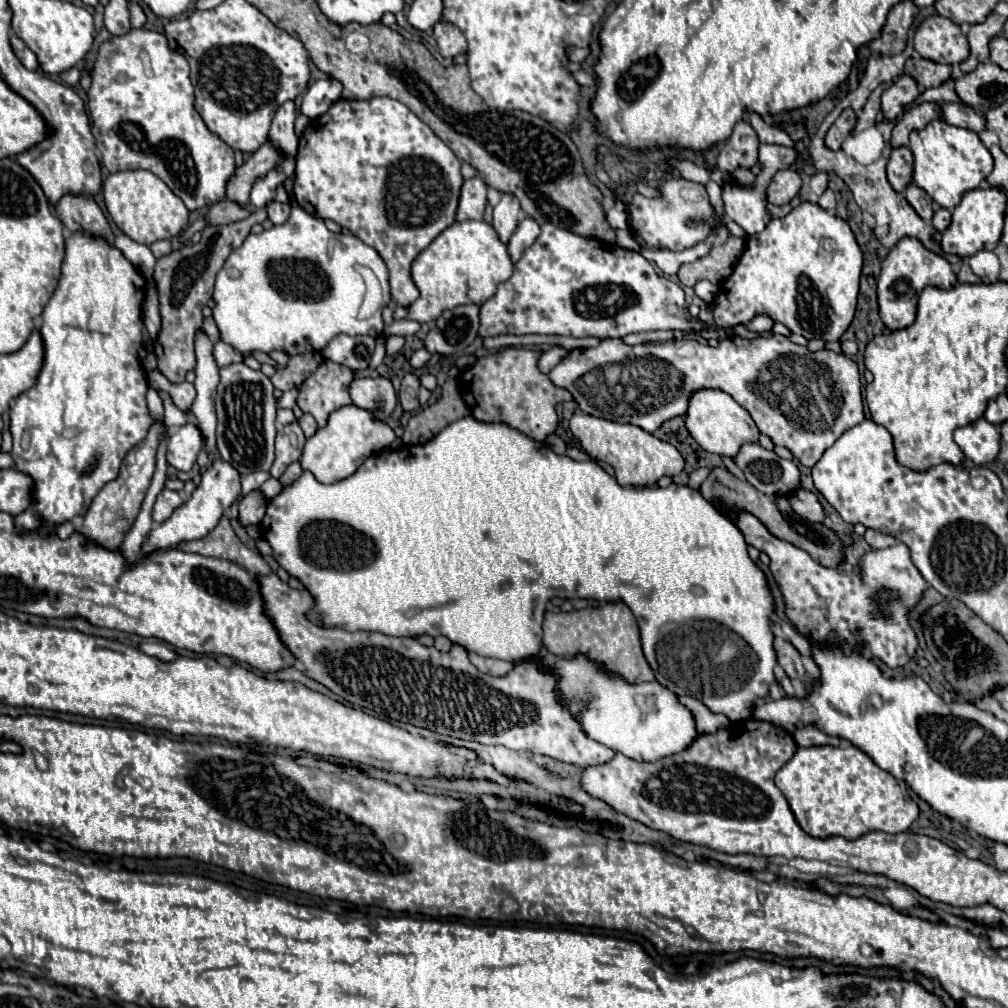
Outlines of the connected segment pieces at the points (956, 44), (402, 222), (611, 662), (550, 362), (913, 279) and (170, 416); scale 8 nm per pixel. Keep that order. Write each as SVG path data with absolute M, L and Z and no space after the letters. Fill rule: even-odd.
M931 14L915 30L915 50L933 62L959 64L969 56L967 36L951 20Z
M371 98L371 100L337 100L323 116L315 118L309 122L309 126L303 130L301 138L299 138L299 152L295 158L295 200L303 210L311 210L313 214L317 214L323 220L333 220L343 228L349 228L351 234L355 234L357 238L361 238L365 244L373 246L381 258L385 260L387 268L389 268L389 282L391 282L391 296L395 300L395 304L399 306L409 306L411 302L415 302L419 298L419 290L411 278L411 262L415 260L415 256L427 248L447 226L451 226L455 222L455 212L457 212L457 204L459 204L459 188L463 186L463 176L461 176L461 160L453 154L453 150L423 122L419 120L405 104L393 100L393 98Z
M603 602L597 608L583 608L573 612L559 612L565 616L555 616L555 612L545 614L543 622L543 646L563 658L575 656L577 652L587 654L589 658L603 662L611 672L623 676L627 682L651 682L655 680L651 666L647 664L635 616L623 602ZM575 614L575 616L569 616Z
M553 346L551 350L545 350L543 352L543 356L541 356L541 360L539 360L539 370L541 372L549 372L555 364L559 364L563 358L567 358L569 356L569 350L565 350L565 348L561 348L561 346Z
M903 238L887 258L883 260L881 274L877 280L877 300L879 300L879 316L883 324L889 330L901 330L913 324L915 314L917 314L917 298L927 286L937 286L937 288L951 288L955 284L955 274L951 270L951 264L943 258L933 254L931 250L923 248L919 240L915 238Z
M157 390L157 392L159 392L159 396L161 396L161 400L163 400L163 408L165 408L165 424L167 424L171 430L183 426L183 424L187 422L189 414L181 412L181 410L173 404L173 400L171 400L171 396L169 396L167 392L163 392L163 390Z

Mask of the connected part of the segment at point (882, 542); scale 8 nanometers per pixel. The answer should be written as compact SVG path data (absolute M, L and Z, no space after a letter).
M867 530L865 532L865 540L871 548L887 548L887 546L893 546L897 540L893 536L887 536L887 534L881 534L877 530Z

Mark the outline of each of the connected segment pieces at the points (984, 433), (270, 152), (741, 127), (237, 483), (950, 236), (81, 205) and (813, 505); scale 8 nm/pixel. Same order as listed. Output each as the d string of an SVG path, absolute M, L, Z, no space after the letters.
M979 418L969 426L957 428L953 432L953 438L963 450L965 458L973 460L977 466L993 462L999 454L999 432L985 418Z
M265 142L239 168L235 168L231 180L227 182L227 198L235 200L235 204L247 204L253 182L265 176L269 170L273 170L279 160L281 160L281 154L277 152L277 148Z
M741 120L737 122L729 140L723 144L717 156L717 168L729 174L739 166L751 168L753 164L757 164L757 148L759 148L759 138L755 130L751 128L749 122Z
M217 456L213 460L213 464L203 472L201 484L195 488L191 498L181 508L177 508L175 514L169 520L165 520L159 528L149 532L147 544L143 546L143 554L177 546L183 540L197 540L197 538L207 536L207 532L215 528L219 518L225 514L225 510L239 496L241 496L241 476L239 476L239 472L235 472L235 468L231 468L231 464L227 464L221 456Z
M987 188L987 190L969 190L961 204L953 210L953 220L947 230L941 234L941 248L945 254L955 254L959 258L969 258L979 250L993 250L1001 240L1003 232L1003 216L1007 208L1007 196L1003 188Z
M67 194L55 204L55 216L71 230L85 230L95 236L101 236L105 240L113 240L113 234L109 230L109 224L101 212L101 208L95 204L91 196L75 196Z
M797 488L793 492L793 496L789 496L789 502L791 502L793 512L799 514L801 518L805 518L809 522L823 522L823 508L813 492Z

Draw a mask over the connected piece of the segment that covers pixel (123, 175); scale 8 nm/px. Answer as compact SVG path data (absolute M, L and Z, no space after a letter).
M125 170L109 174L109 178L103 182L103 194L107 210L117 228L139 244L149 246L157 240L171 240L183 230L183 226L187 226L189 210L181 198L175 196L169 186L149 170Z

